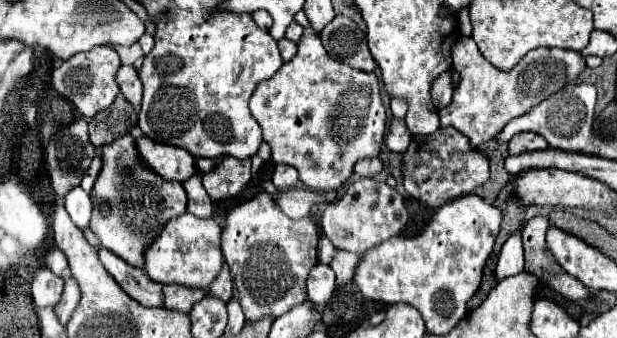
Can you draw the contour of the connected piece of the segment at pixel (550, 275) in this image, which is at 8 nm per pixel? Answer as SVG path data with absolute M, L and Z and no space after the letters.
M533 217L531 221L527 221L525 229L521 231L523 249L525 249L525 271L537 275L543 283L547 283L563 297L573 301L585 301L585 297L589 297L589 291L585 289L585 285L581 285L565 269L561 269L561 265L547 249L545 235L549 227L551 225L545 217Z

